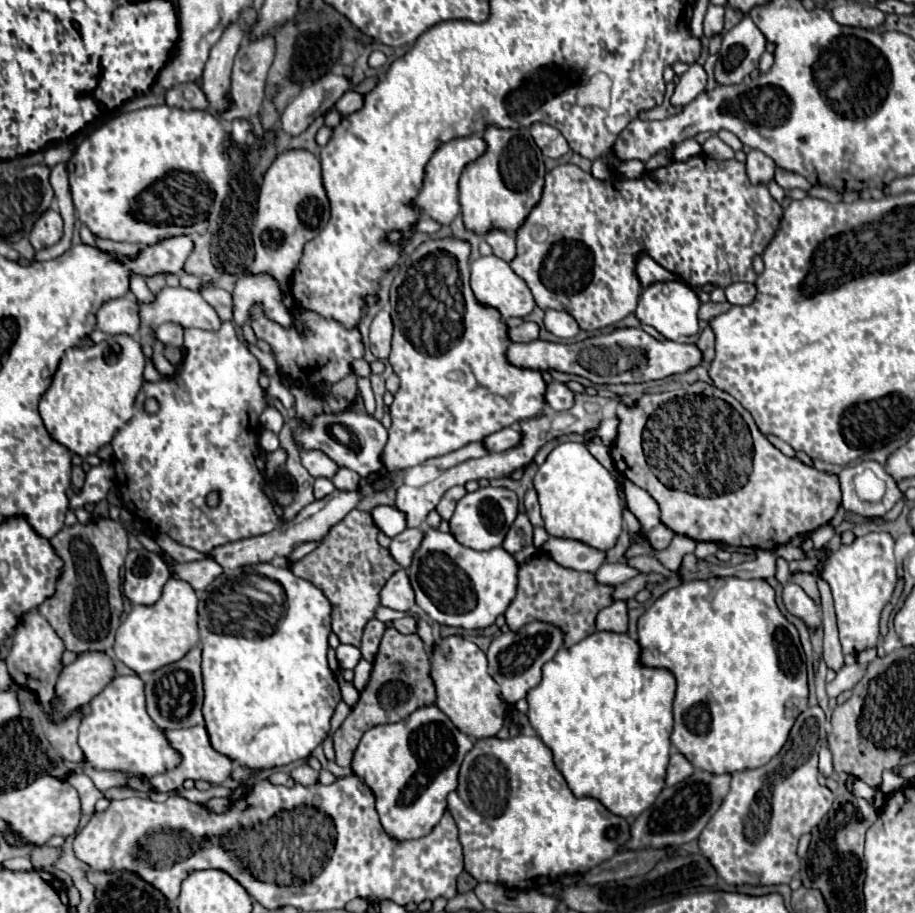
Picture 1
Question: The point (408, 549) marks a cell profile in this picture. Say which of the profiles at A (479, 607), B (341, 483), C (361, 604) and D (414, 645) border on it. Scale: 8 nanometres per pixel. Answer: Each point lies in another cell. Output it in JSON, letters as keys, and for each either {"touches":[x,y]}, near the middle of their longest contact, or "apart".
{"A":{"touches":[417,547]},"B":"apart","C":{"touches":[393,558]},"D":"apart"}

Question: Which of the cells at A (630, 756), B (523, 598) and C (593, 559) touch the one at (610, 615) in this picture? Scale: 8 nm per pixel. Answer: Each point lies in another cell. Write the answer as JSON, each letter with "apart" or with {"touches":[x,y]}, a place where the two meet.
{"A":{"touches":[611,631]},"B":{"touches":[597,615]},"C":"apart"}

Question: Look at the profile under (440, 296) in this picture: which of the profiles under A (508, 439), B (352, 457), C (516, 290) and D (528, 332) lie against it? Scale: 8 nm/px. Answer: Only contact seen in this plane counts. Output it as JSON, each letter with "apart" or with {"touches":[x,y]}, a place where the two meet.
{"A":{"touches":[496,430]},"B":{"touches":[384,449]},"C":{"touches":[477,297]},"D":{"touches":[509,335]}}

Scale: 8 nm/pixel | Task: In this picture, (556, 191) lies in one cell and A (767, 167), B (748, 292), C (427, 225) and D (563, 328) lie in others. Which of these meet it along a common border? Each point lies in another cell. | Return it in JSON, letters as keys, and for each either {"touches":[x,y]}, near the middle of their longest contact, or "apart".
{"A":{"touches":[750,178]},"B":{"touches":[738,282]},"C":"apart","D":{"touches":[567,312]}}

